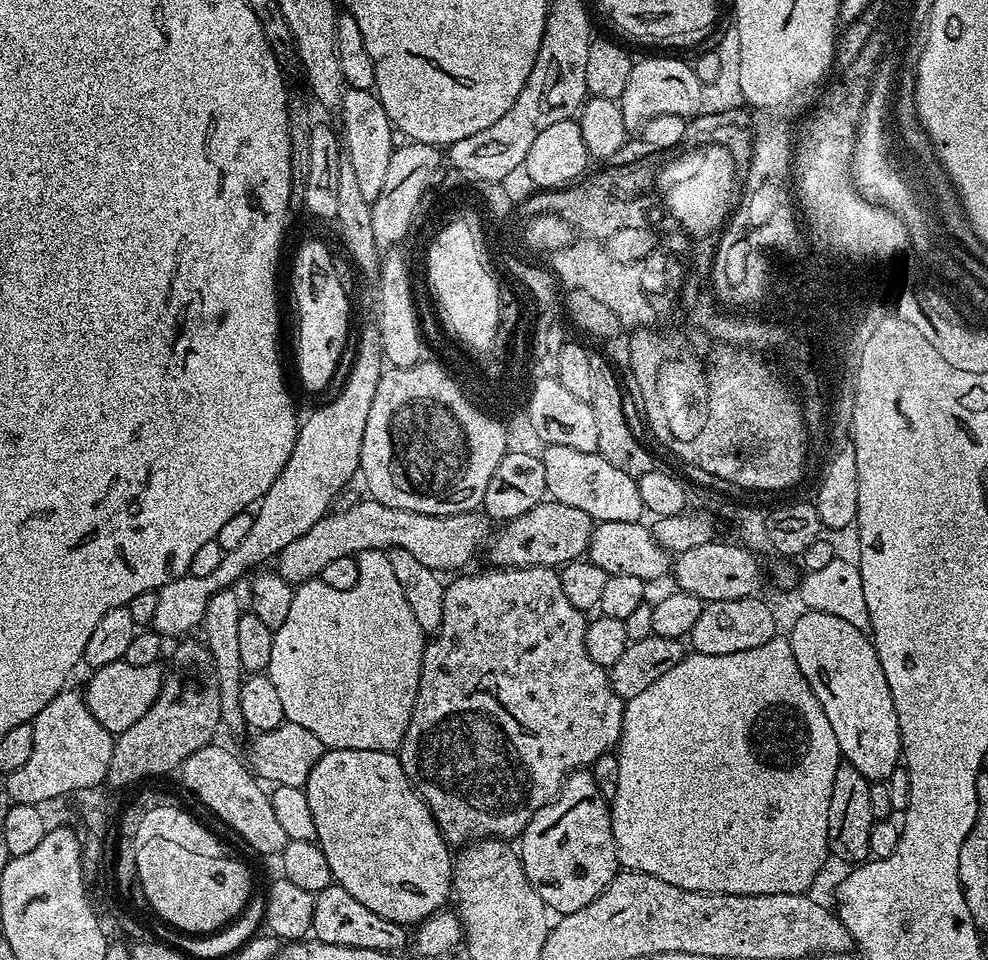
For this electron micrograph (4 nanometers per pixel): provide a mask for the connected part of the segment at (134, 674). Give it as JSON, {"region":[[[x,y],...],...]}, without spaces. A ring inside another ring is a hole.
{"region":[[[124,659],[110,662],[110,666],[102,666],[91,673],[88,689],[83,689],[83,698],[88,703],[91,714],[113,734],[130,730],[146,710],[158,698],[160,686],[164,682],[164,672],[159,663],[150,666],[130,666]]]}

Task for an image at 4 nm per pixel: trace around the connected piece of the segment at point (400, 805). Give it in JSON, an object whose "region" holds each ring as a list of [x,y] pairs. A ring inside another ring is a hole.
{"region":[[[345,748],[325,751],[314,770],[310,770],[310,778],[303,789],[306,802],[310,802],[310,814],[314,817],[315,841],[322,854],[326,854],[326,862],[330,862],[333,881],[354,894],[366,910],[374,910],[374,914],[395,924],[416,926],[447,905],[444,903],[448,896],[450,900],[453,895],[454,856],[427,802],[416,793],[410,778],[406,778],[406,770],[402,770],[396,752]]]}

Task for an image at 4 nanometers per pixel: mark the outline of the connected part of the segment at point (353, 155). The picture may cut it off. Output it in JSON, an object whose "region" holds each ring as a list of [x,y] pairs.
{"region":[[[348,88],[338,107],[338,113],[340,113],[341,122],[344,123],[342,142],[346,151],[346,158],[354,166],[355,177],[358,178],[359,189],[362,190],[363,197],[366,198],[368,204],[372,205],[378,198],[378,194],[382,194],[382,185],[386,183],[386,170],[390,166],[390,158],[394,151],[391,142],[392,120],[386,114],[380,97],[376,95],[375,91],[368,91],[366,89]]]}

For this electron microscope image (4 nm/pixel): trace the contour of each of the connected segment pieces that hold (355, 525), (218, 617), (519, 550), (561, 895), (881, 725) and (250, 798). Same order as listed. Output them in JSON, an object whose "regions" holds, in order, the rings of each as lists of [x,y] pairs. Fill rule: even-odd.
{"regions":[[[[371,498],[363,499],[358,501],[357,504],[350,505],[345,512],[329,511],[327,516],[319,520],[310,530],[306,530],[306,534],[302,534],[302,538],[294,538],[294,542],[290,542],[290,546],[286,546],[286,550],[280,552],[278,573],[288,584],[295,586],[304,584],[307,580],[317,579],[320,571],[329,562],[334,562],[334,558],[359,557],[361,552],[395,550],[398,548],[414,554],[414,558],[418,558],[418,562],[430,566],[435,572],[447,574],[447,572],[453,571],[452,573],[455,573],[460,570],[455,570],[455,568],[460,568],[463,564],[468,564],[475,558],[476,551],[484,543],[486,543],[485,545],[489,543],[494,532],[493,521],[480,510],[463,512],[453,516],[435,516],[434,514],[418,514],[414,510],[398,510]]],[[[233,587],[224,588],[213,594],[205,610],[202,623],[202,631],[205,641],[211,652],[215,666],[215,676],[219,686],[219,712],[221,725],[228,731],[238,736],[247,731],[247,724],[242,713],[241,686],[244,681],[245,670],[239,655],[238,627],[240,618],[244,613],[244,607],[240,604],[240,598]]],[[[545,498],[540,501],[538,506],[534,506],[526,514],[518,518],[507,521],[504,528],[495,533],[492,548],[492,564],[498,568],[533,568],[542,566],[543,568],[559,569],[561,566],[570,563],[571,560],[581,559],[588,551],[588,543],[592,540],[592,530],[594,521],[590,514],[578,510],[578,506],[566,506],[562,502],[551,498]]],[[[591,771],[571,772],[560,793],[530,818],[518,837],[518,851],[530,886],[553,913],[582,910],[610,886],[618,871],[612,814]]],[[[807,610],[801,613],[786,639],[790,650],[794,650],[798,670],[802,670],[814,698],[818,698],[826,718],[830,718],[830,726],[834,726],[841,757],[868,781],[887,781],[889,774],[902,764],[900,727],[894,698],[890,686],[886,686],[886,674],[882,674],[882,662],[878,662],[869,633],[831,614]]],[[[213,742],[202,750],[194,750],[182,765],[184,784],[225,824],[233,828],[250,847],[264,856],[279,857],[289,842],[286,830],[282,830],[274,815],[271,795],[265,785],[250,771],[249,765],[240,760],[228,748],[219,748]],[[264,788],[265,792],[264,792]]]]}

